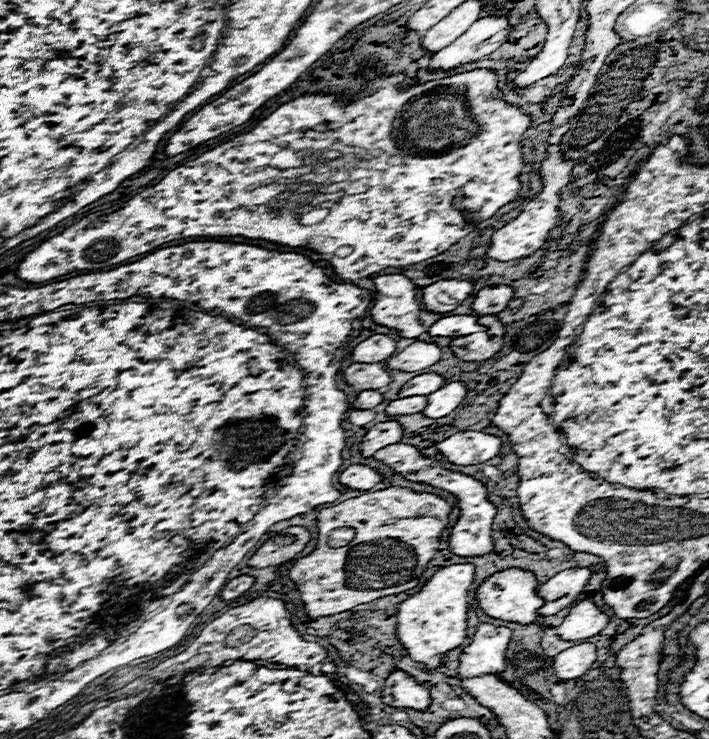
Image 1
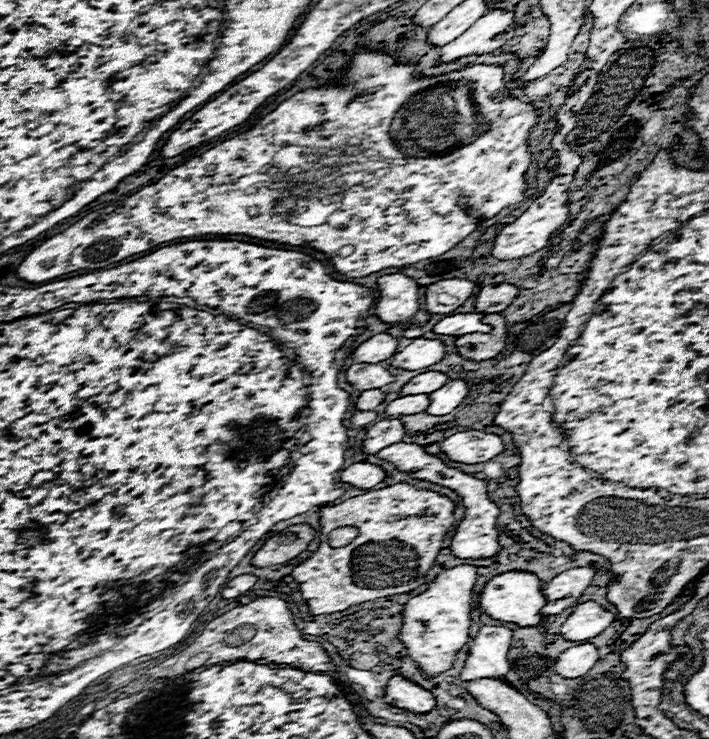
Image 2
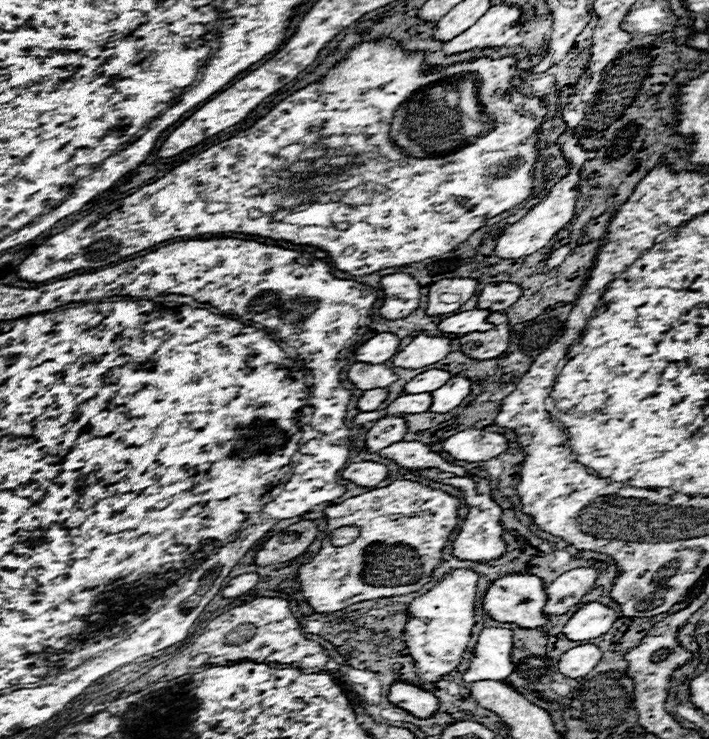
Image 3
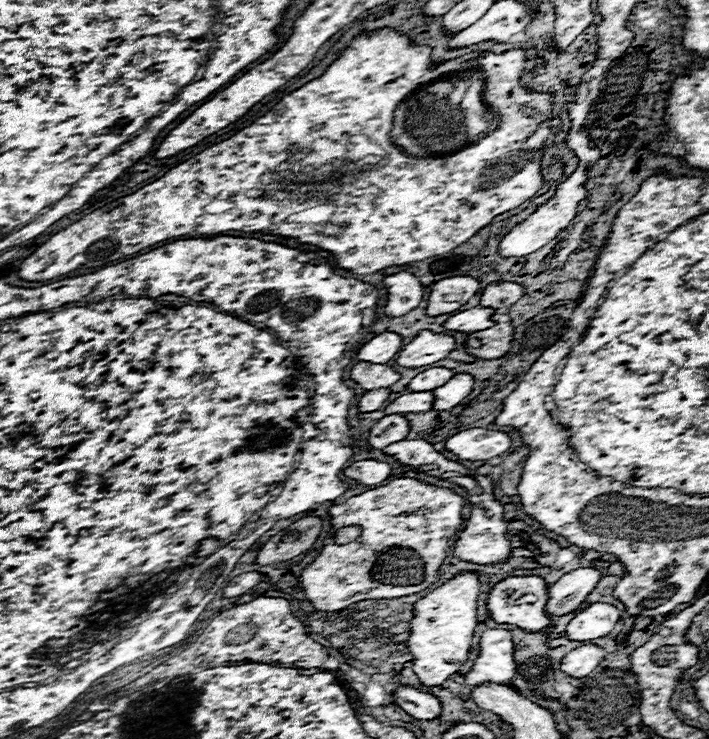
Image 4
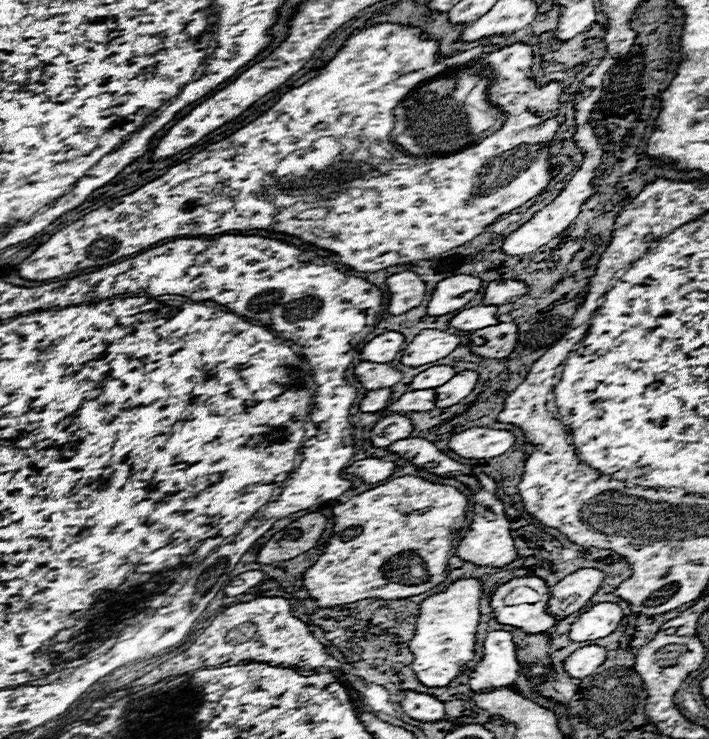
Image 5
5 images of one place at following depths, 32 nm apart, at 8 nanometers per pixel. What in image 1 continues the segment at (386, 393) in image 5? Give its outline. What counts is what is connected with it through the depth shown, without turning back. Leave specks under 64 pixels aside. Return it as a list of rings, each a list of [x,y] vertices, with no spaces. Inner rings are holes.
[[[360,392],[352,406],[358,410],[372,410],[378,404],[382,404],[382,400],[384,400],[384,396],[380,392]]]

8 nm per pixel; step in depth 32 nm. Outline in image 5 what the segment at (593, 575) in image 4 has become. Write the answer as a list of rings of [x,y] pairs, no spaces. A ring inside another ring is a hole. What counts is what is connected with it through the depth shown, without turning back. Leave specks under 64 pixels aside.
[[[582,568],[560,580],[554,588],[550,588],[548,612],[552,616],[568,616],[578,614],[586,606],[590,606],[590,598],[602,586],[606,574],[598,568]]]

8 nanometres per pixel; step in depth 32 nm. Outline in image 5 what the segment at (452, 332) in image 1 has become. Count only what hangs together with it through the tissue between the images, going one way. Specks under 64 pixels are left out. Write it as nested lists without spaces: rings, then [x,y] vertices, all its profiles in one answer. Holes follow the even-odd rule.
[[[474,306],[468,310],[462,310],[460,314],[456,314],[450,322],[452,328],[458,330],[466,330],[466,332],[474,332],[486,326],[492,326],[498,322],[496,318],[498,314],[498,306]]]

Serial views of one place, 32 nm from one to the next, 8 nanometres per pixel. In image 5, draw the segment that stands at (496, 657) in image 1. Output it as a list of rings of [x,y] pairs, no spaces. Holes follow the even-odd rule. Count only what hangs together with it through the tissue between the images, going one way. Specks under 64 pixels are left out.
[[[490,630],[484,638],[484,656],[468,682],[474,692],[512,688],[520,668],[512,634],[506,630]]]

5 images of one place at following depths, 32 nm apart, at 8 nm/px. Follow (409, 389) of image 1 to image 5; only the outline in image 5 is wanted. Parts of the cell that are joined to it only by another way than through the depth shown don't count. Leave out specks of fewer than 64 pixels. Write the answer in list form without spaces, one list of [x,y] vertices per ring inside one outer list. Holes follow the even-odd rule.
[[[430,366],[412,380],[412,388],[438,388],[452,376],[456,376],[456,368],[452,366]]]

